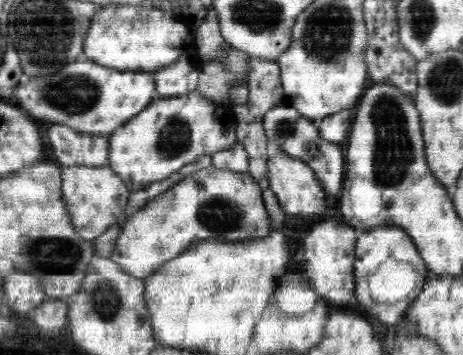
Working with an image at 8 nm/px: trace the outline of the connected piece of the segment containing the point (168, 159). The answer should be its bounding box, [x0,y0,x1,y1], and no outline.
[108,90,237,193]

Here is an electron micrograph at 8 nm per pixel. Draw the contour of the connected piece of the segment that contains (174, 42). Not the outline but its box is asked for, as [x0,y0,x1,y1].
[82,5,192,72]

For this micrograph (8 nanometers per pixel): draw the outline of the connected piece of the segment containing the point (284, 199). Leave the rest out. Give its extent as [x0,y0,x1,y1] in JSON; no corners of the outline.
[267,154,332,216]

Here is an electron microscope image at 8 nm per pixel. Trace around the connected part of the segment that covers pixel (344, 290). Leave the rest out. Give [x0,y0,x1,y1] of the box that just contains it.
[304,220,356,304]

